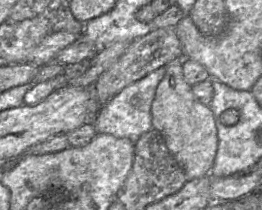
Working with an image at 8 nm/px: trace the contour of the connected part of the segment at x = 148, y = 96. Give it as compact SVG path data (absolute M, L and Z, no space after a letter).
M160 67L142 79L126 86L105 105L101 106L95 120L91 124L97 134L108 134L119 138L127 138L135 143L145 132L153 128L152 102L156 89L165 75L165 67Z

